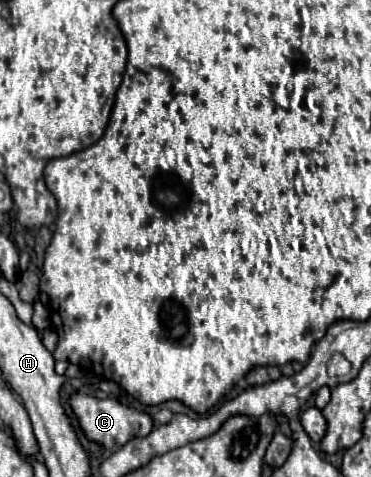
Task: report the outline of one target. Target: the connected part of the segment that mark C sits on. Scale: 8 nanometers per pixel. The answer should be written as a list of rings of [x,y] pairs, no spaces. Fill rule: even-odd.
[[[73,393],[67,399],[67,403],[73,409],[73,413],[75,413],[77,421],[79,421],[79,427],[85,433],[85,437],[89,441],[93,441],[93,443],[99,443],[99,445],[107,447],[107,449],[121,447],[131,437],[145,437],[153,429],[153,419],[147,413],[129,409],[127,405],[123,405],[123,403],[115,401],[115,399],[103,399],[101,401],[101,399],[95,399],[93,395],[89,395],[89,393]]]

